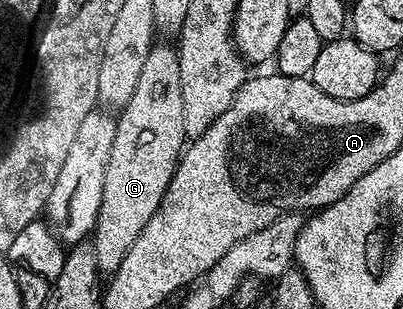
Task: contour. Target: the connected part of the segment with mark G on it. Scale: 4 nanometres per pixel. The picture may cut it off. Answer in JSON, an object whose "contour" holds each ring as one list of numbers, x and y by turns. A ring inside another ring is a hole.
{"contour":[[157,41,146,56,146,64,138,76,134,96,116,118,113,147,108,153,106,178,102,180,102,206,90,235,96,254,96,266,110,276,122,264,126,252,134,248,134,240,150,224,150,216,158,212,162,196,170,184,184,153,186,135,182,124,182,76,178,76,175,45]]}

